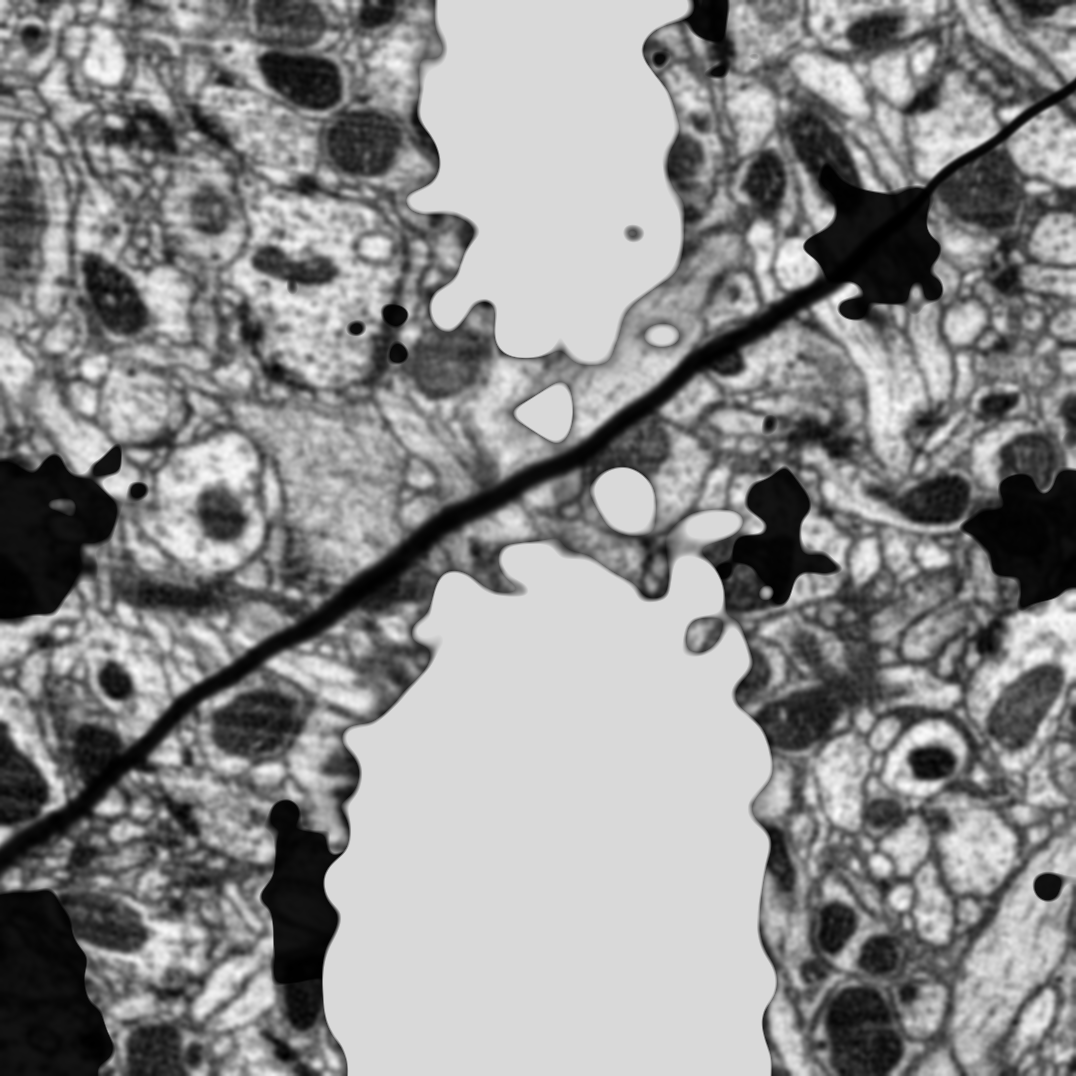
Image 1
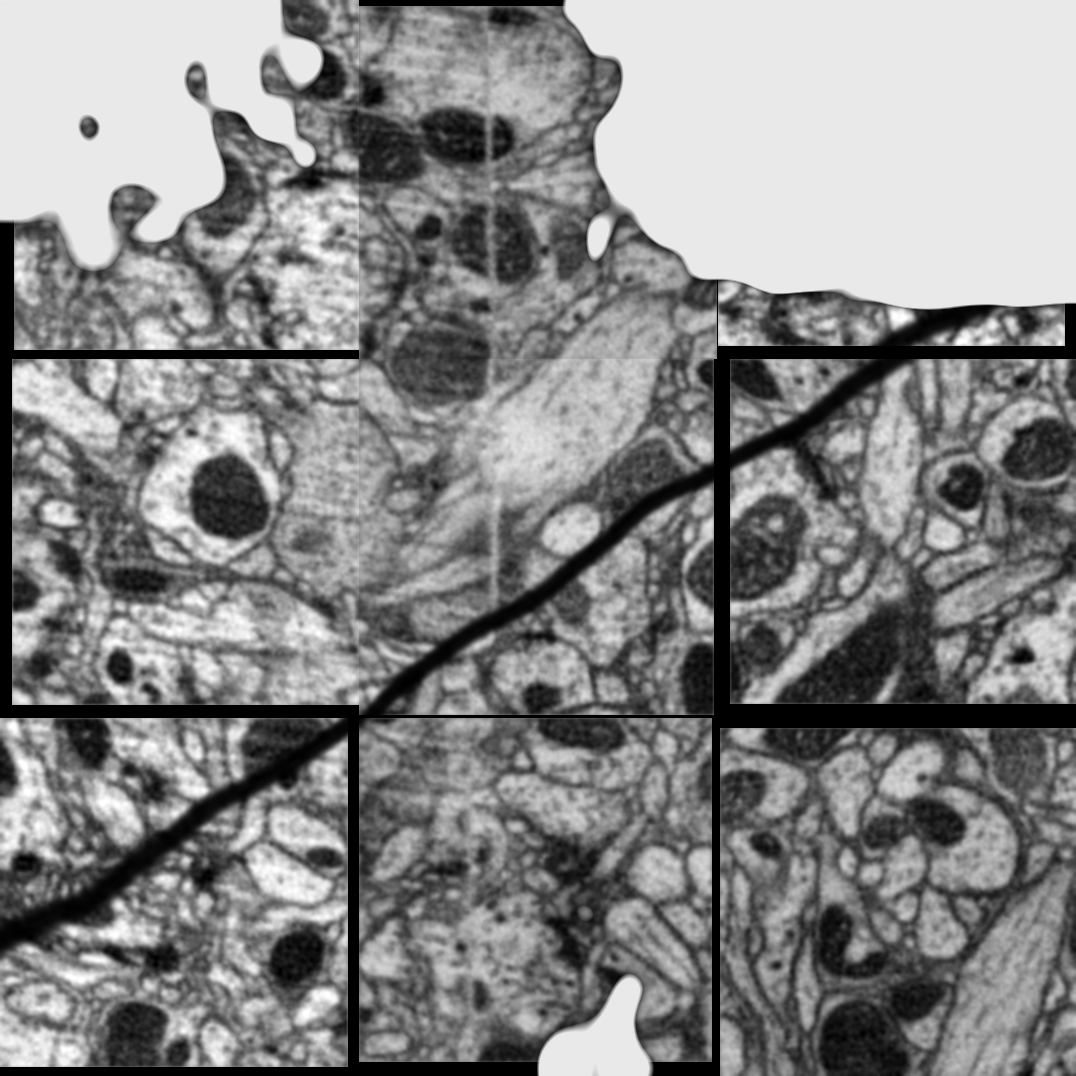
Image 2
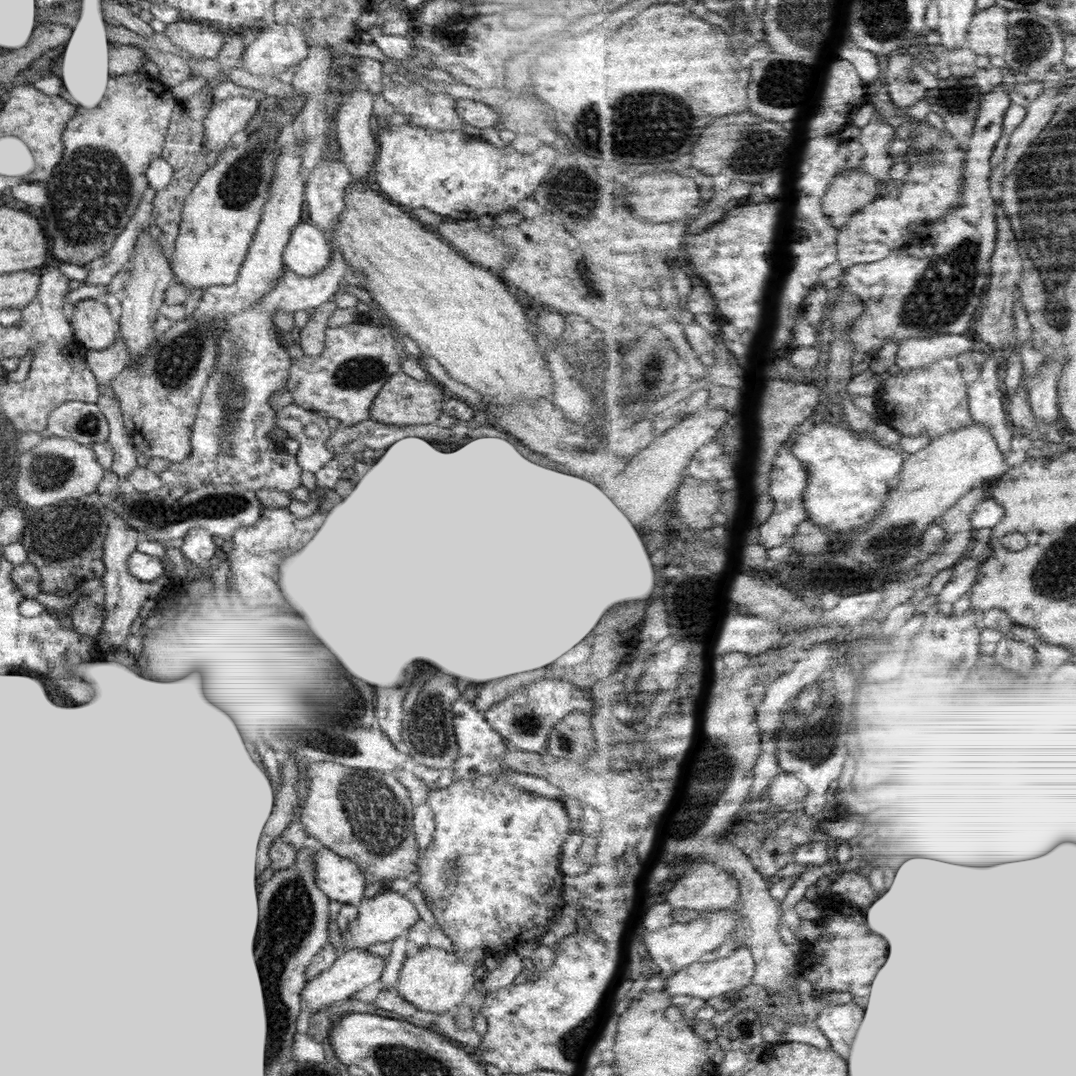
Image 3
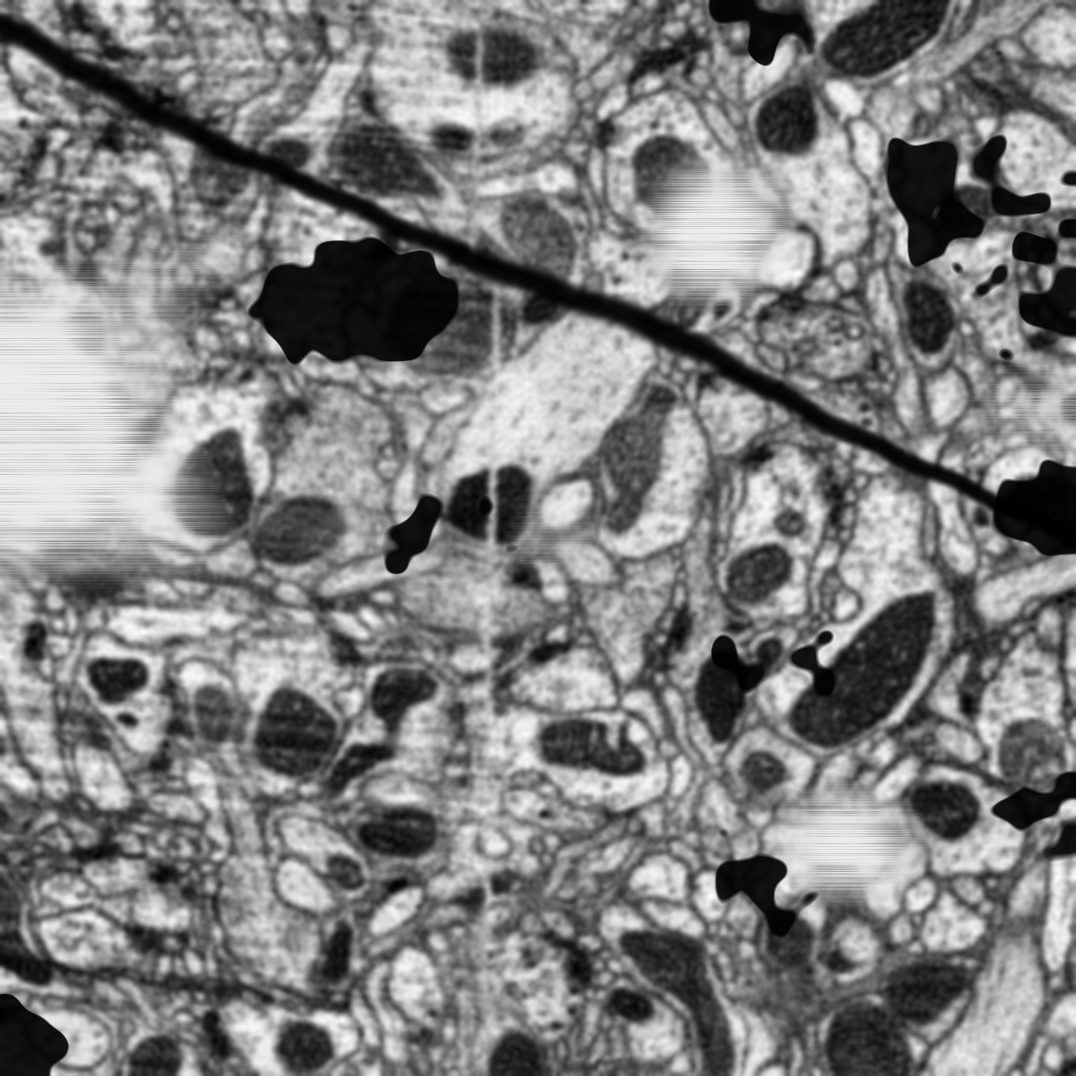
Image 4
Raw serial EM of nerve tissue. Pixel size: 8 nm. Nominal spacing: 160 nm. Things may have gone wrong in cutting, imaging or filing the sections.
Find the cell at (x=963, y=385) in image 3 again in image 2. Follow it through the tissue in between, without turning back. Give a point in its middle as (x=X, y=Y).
(x=156, y=381)

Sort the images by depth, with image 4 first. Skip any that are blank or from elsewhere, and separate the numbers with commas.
4, 2, 1, 3

